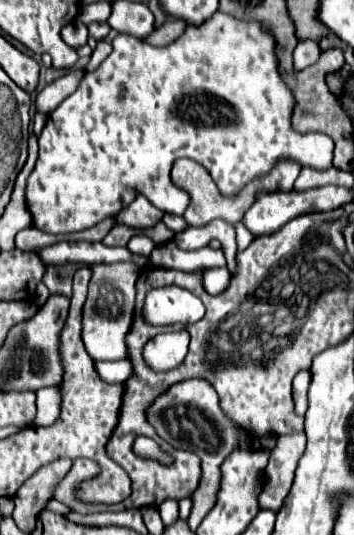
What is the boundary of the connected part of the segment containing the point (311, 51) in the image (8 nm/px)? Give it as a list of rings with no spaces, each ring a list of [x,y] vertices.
[[[306,39],[306,41],[300,41],[298,47],[294,49],[294,65],[296,69],[306,69],[310,65],[314,65],[322,55],[322,49],[318,45],[318,41],[312,41],[312,39]]]

